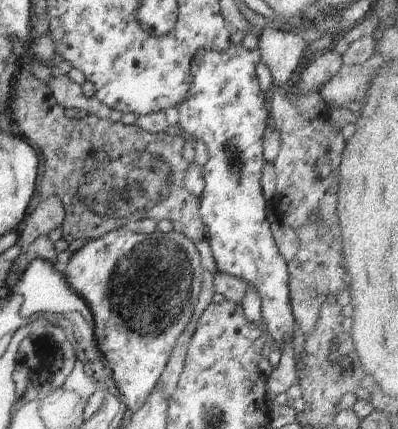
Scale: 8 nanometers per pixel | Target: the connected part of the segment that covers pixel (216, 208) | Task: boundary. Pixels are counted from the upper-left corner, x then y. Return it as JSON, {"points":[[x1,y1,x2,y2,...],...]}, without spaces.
{"points":[[231,44,231,47,227,51,218,53,217,51,206,51,198,50,196,52,196,58,191,61,191,87,188,91,187,97,184,102,178,108,179,120,177,124,182,128,184,136,190,138,190,140,198,141,202,140,206,144,208,149,208,161,201,167,202,175,205,180,205,188,199,196,199,213,202,222,204,223,206,229,206,241,210,245,210,250,214,260,216,261,216,266,219,272,228,273,229,275,238,277,246,281,248,284,252,285,261,300,261,313,262,322,264,322,267,327,267,332,270,338,273,340,273,345,282,348,283,344,287,339,294,334,295,316,293,315,293,310,291,309,291,302,289,297,289,272,287,269,287,262,280,256,278,248,276,248,275,240,273,239,271,233,271,224,266,220,266,201,262,195,262,188,260,187,260,177,262,176,262,166,266,162,263,156,263,142,264,142,264,132,267,128,267,120,269,116,269,107,265,105,267,103,268,94,260,90,260,82,256,77,256,66,260,66,261,54,259,50,250,50,241,44]]}

